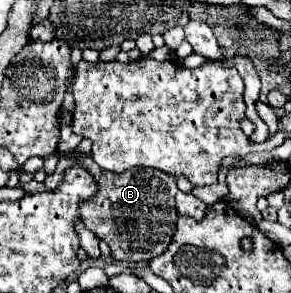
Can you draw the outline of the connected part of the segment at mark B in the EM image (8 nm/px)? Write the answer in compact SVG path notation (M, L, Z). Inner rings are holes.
M85 156L85 166L99 182L99 194L81 206L83 224L111 248L115 260L149 262L159 256L175 234L177 208L175 194L179 192L173 176L147 166L135 166L121 174L101 170L91 156Z

